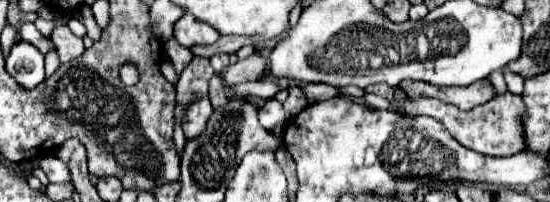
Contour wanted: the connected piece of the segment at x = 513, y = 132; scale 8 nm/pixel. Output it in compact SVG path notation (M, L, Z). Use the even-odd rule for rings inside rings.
M373 84L369 88L365 88L365 92L373 92L381 98L385 98L393 108L395 112L399 114L407 114L407 116L419 116L419 114L427 114L435 120L439 120L447 132L465 148L469 150L475 150L475 152L481 152L481 154L489 154L489 156L511 156L511 154L517 154L525 148L525 140L523 140L523 134L521 134L521 114L525 112L525 106L523 106L523 100L517 96L517 94L511 94L511 92L505 92L505 94L495 94L493 100L473 108L473 110L467 110L463 112L456 106L449 106L445 102L439 102L439 100L431 100L427 96L417 96L417 98L411 98L405 94L405 100L397 100L395 98L395 92L397 92L399 86L389 86L389 84Z

